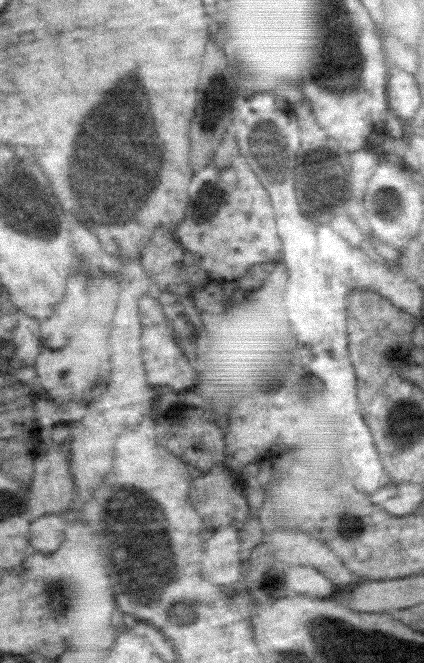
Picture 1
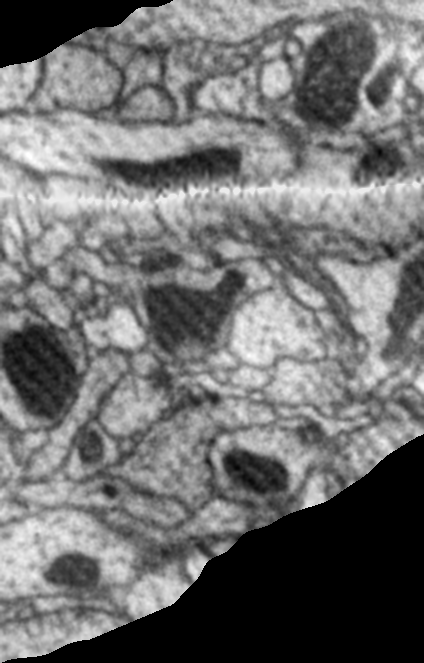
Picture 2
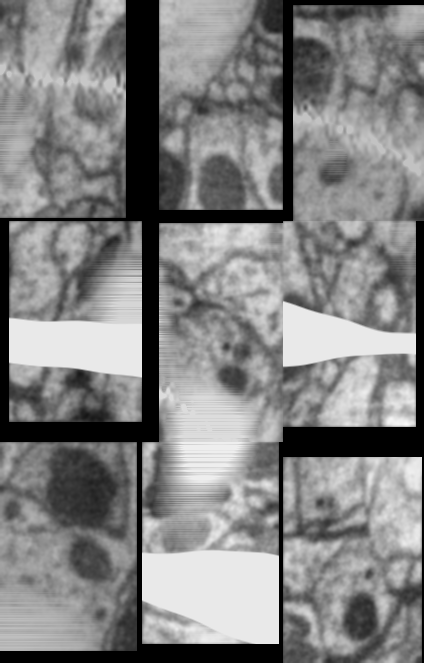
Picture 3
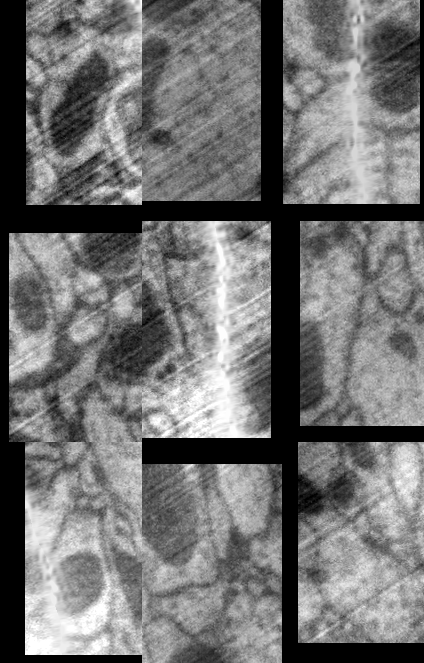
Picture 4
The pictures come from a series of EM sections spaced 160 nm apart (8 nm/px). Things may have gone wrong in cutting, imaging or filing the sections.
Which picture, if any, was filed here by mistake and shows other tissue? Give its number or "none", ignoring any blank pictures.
2

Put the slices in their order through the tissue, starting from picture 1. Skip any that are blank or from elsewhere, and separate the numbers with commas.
1, 4, 3

